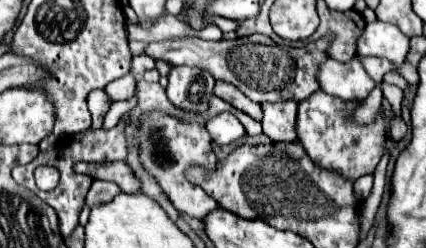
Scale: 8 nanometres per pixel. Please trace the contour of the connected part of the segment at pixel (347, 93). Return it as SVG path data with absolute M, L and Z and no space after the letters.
M327 58L317 72L317 82L323 92L337 96L345 102L363 100L375 88L375 82L361 68L359 58L349 62L337 62Z

